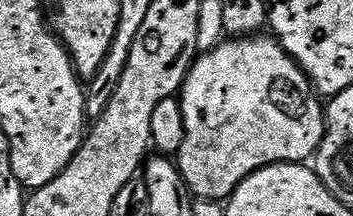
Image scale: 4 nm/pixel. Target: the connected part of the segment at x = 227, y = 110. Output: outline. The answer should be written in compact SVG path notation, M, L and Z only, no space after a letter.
M266 35L229 37L213 50L198 54L180 89L185 132L175 162L183 181L197 199L228 200L234 189L251 173L273 163L312 160L317 146L323 141L326 108L322 100L301 66L281 48L276 38Z

